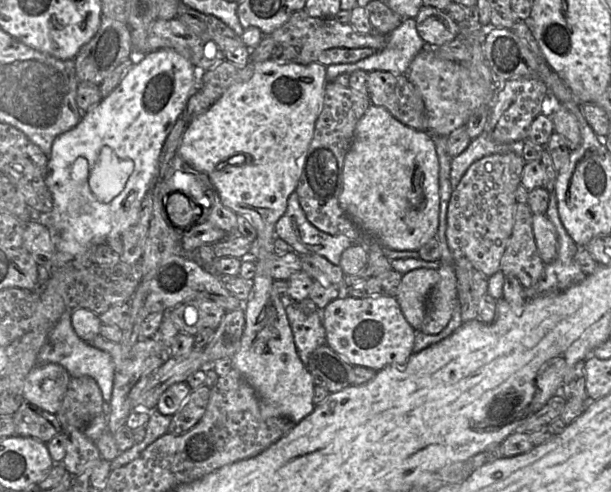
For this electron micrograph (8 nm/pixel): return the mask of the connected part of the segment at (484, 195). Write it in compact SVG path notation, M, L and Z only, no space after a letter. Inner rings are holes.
M514 152L493 154L475 161L453 189L448 209L446 239L453 261L466 257L488 278L500 270L514 224L516 190L525 161Z

